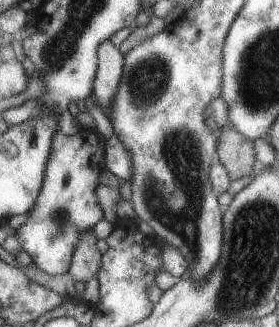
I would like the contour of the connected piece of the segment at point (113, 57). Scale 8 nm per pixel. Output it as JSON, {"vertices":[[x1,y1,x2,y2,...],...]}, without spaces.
{"vertices":[[108,38,97,45,97,70,93,79,92,93,100,109,109,116,109,105,122,73,123,55]]}

